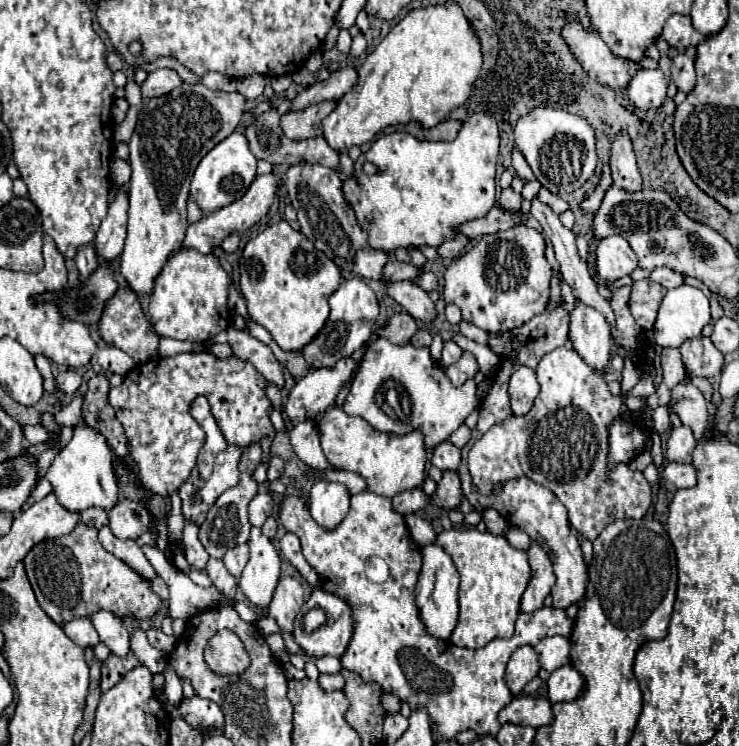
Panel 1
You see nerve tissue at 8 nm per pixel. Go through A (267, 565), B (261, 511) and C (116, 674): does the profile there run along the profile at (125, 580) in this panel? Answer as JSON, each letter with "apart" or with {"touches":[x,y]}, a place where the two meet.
{"A":"apart","B":"apart","C":"apart"}

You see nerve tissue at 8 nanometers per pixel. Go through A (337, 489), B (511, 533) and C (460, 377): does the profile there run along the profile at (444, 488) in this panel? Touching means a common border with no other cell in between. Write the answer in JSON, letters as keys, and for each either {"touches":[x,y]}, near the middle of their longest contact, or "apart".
{"A":"apart","B":"apart","C":"apart"}

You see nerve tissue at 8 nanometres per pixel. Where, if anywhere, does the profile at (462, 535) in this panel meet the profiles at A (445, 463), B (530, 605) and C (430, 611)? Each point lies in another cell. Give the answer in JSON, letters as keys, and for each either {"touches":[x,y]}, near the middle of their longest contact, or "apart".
{"A":"apart","B":{"touches":[529,581]},"C":{"touches":[458,585]}}

